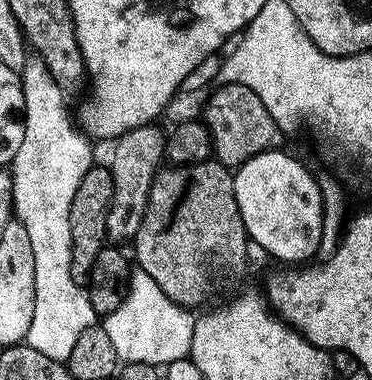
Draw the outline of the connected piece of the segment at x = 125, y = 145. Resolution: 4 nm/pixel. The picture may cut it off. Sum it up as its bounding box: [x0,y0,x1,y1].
[106,125,166,244]

